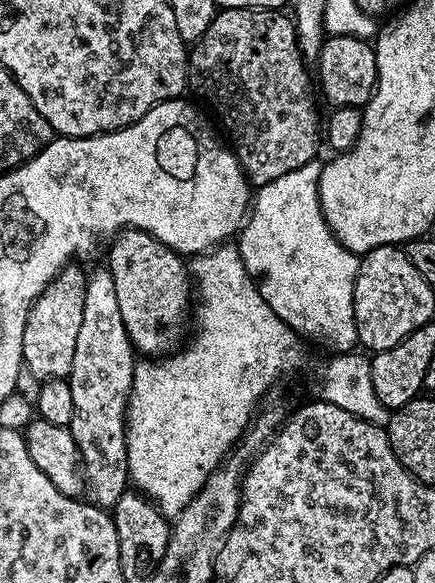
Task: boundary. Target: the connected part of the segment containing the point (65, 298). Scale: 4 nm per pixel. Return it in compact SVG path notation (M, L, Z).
M77 262L66 263L47 287L37 295L31 306L27 326L23 330L23 368L26 373L38 376L44 382L68 377L75 353L75 340L83 319L83 300L87 272Z

